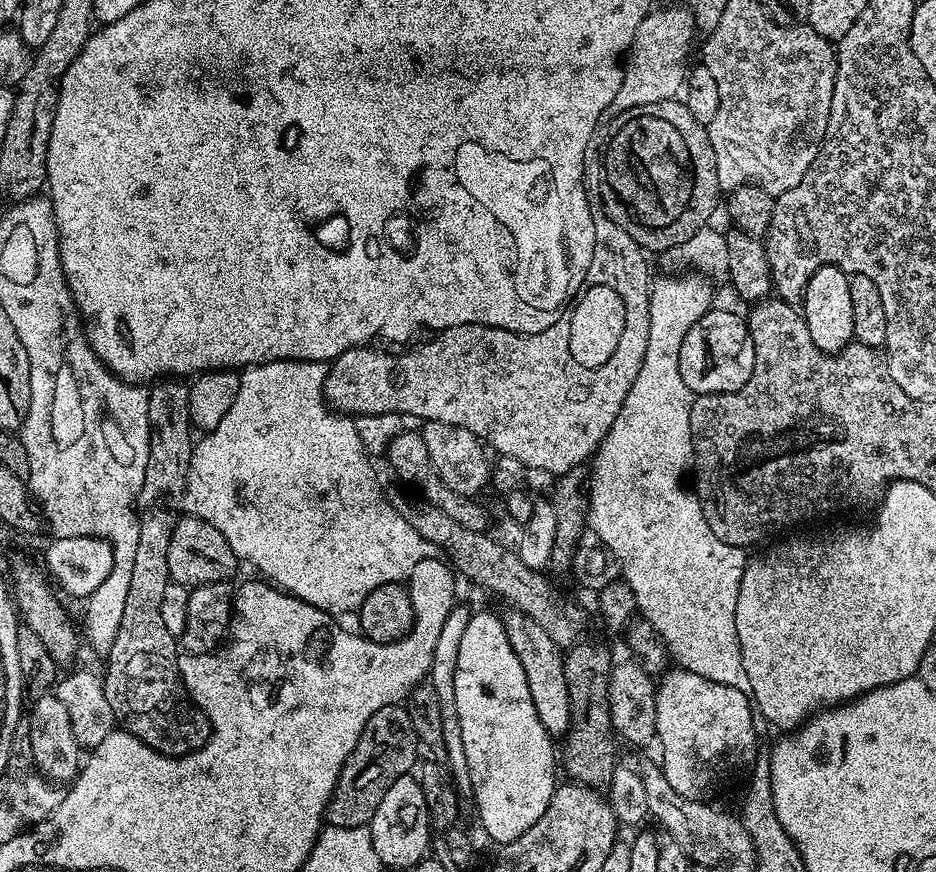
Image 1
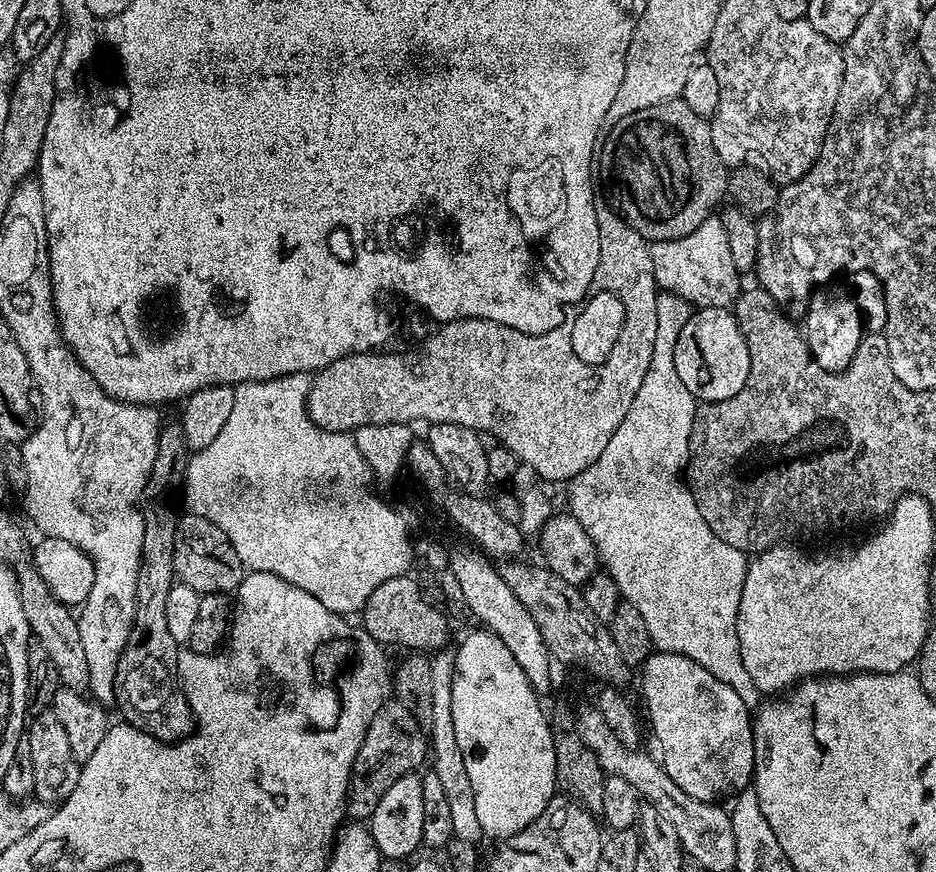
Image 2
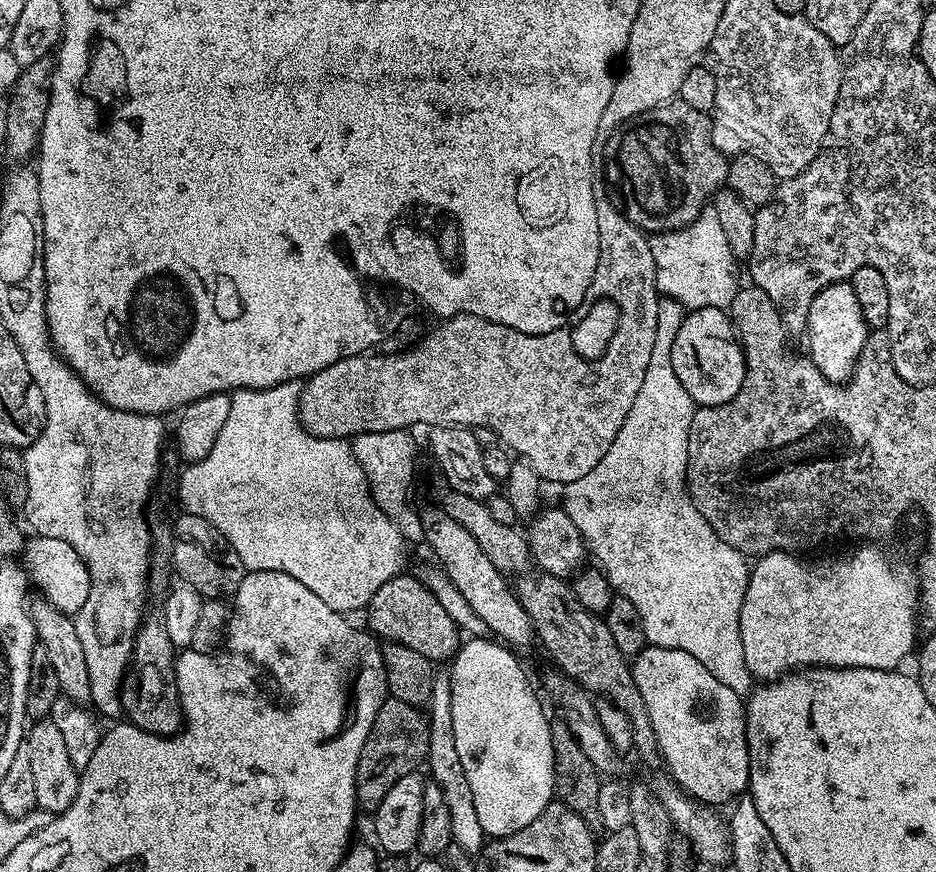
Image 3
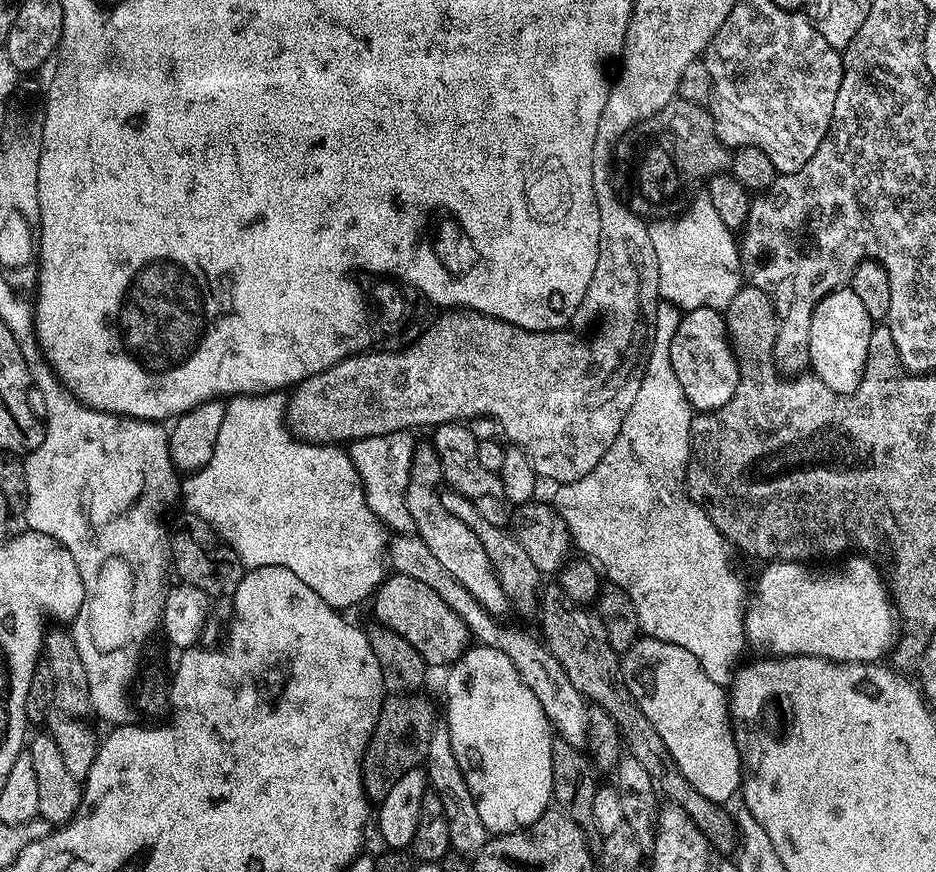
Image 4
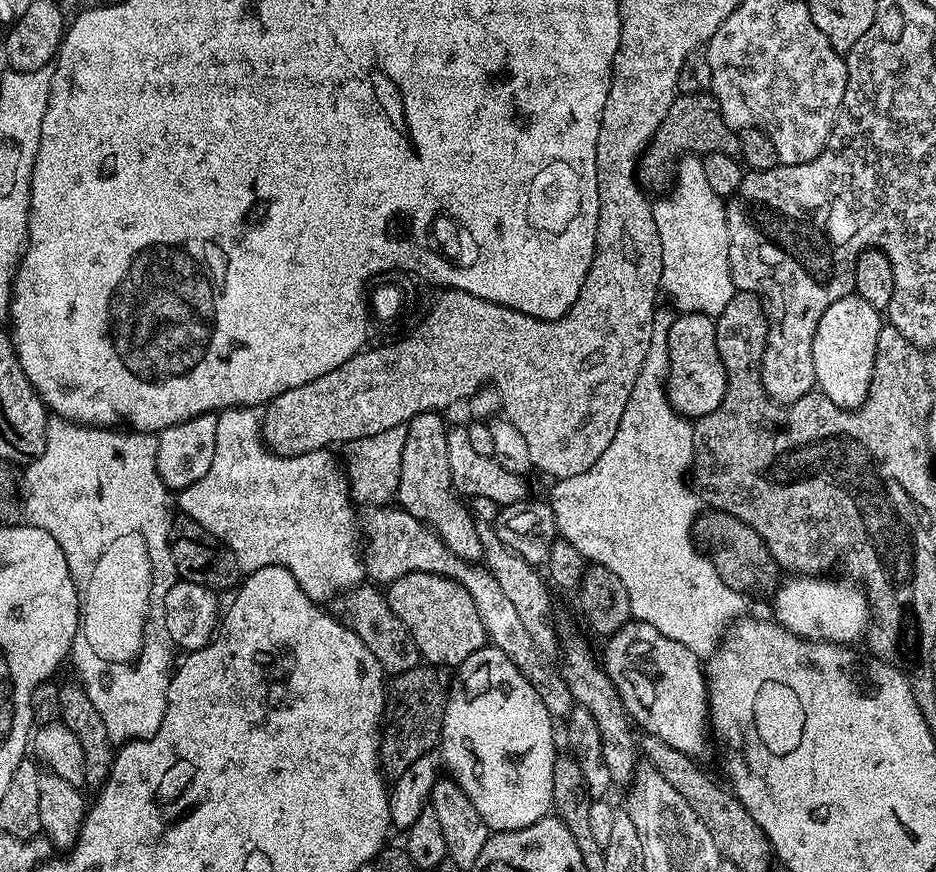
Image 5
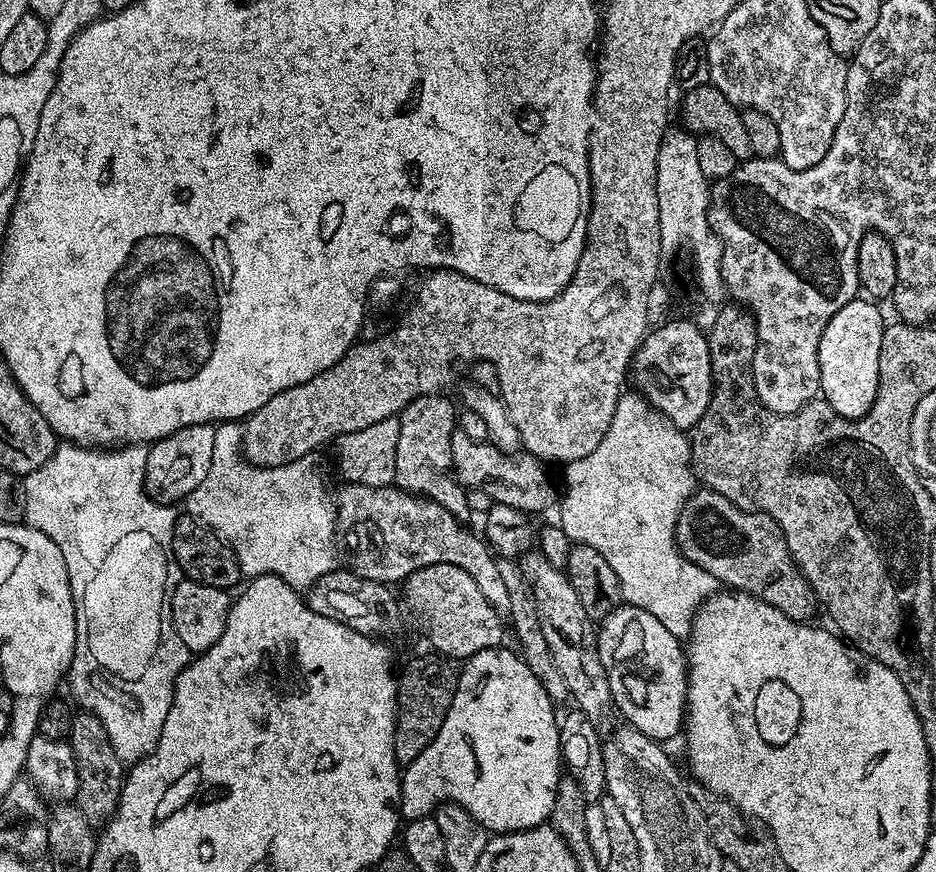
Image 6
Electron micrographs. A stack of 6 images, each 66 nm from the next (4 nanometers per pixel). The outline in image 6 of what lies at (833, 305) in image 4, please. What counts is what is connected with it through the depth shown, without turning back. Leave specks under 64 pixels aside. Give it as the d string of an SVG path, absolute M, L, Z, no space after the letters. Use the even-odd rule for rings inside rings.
M854 298L830 318L818 346L820 391L823 399L846 419L862 418L874 406L879 382L879 351L886 319L871 299Z

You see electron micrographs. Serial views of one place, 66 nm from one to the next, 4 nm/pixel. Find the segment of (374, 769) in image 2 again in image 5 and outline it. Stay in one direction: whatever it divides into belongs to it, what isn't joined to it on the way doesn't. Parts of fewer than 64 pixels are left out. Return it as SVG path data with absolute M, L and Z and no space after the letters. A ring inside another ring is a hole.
M419 666L393 675L386 688L384 723L380 734L380 758L385 777L398 778L403 772L415 769L415 764L435 749L440 743L440 731L444 725L444 707L448 705L446 684L436 677L437 669L432 666Z

